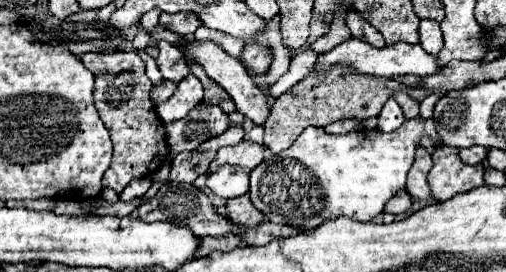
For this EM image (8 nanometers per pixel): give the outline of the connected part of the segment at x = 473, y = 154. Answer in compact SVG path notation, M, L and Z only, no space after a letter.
M470 146L470 148L458 148L458 156L466 164L480 164L488 154L488 148L482 146Z

